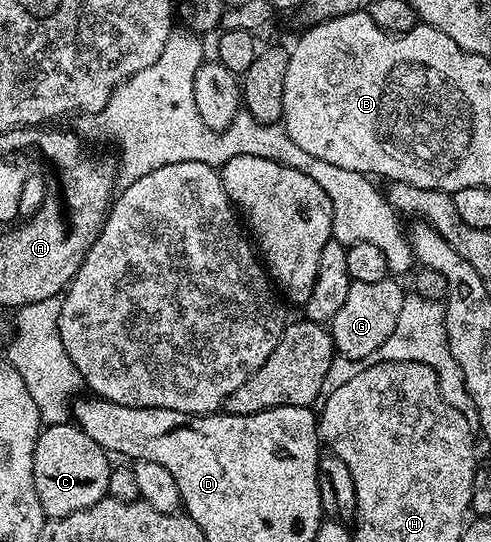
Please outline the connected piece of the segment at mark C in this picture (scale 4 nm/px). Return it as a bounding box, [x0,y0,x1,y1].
[33,423,113,518]

